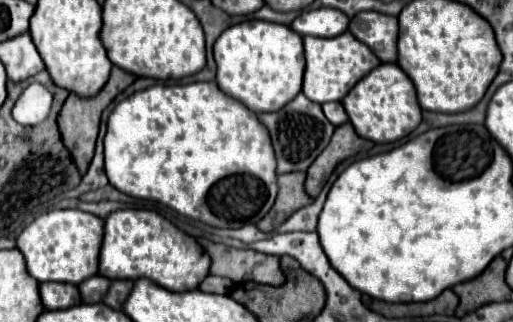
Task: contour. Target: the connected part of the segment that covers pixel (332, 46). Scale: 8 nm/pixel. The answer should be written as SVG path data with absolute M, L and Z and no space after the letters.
M350 31L332 37L304 37L304 55L306 55L306 71L304 71L304 87L302 93L316 103L340 101L364 75L368 75L374 67L380 65L380 59L370 51L368 45L360 43Z

